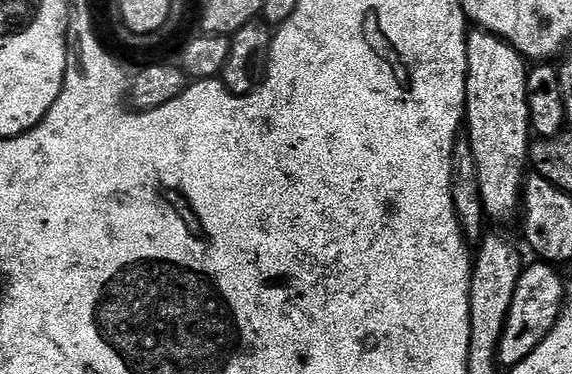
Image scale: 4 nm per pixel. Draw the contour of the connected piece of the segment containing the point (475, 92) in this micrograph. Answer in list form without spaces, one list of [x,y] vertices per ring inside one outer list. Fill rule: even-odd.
[[[474,28],[467,39],[467,71],[469,74],[465,88],[463,121],[467,126],[471,151],[475,155],[475,167],[479,167],[479,195],[483,195],[485,215],[490,222],[509,221],[513,216],[516,218],[519,213],[531,144],[527,61],[519,51],[515,51],[515,47],[511,47],[503,38],[487,32],[486,29]]]

